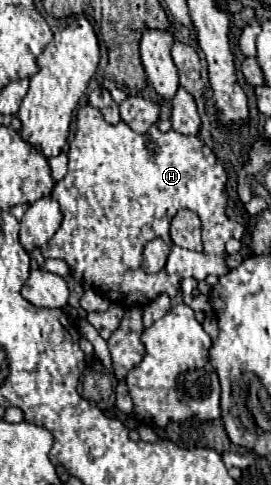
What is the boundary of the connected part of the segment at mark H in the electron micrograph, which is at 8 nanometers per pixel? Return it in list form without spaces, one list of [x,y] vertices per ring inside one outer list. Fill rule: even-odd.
[[[91,105],[79,107],[75,121],[75,137],[69,143],[69,171],[61,181],[55,183],[51,191],[51,197],[57,199],[61,205],[63,223],[59,231],[53,235],[53,239],[41,249],[41,253],[45,257],[67,261],[73,269],[75,281],[89,281],[95,291],[99,291],[103,297],[107,297],[111,303],[123,309],[141,303],[147,305],[159,293],[167,293],[169,297],[173,297],[179,291],[179,281],[185,277],[195,277],[197,281],[201,281],[207,275],[221,277],[229,271],[225,265],[225,243],[233,237],[241,239],[245,227],[225,215],[226,183],[227,171],[223,163],[219,163],[215,153],[205,145],[201,137],[181,135],[177,131],[161,133],[157,125],[153,125],[147,133],[139,135],[133,129],[129,129],[129,125],[125,125],[123,121],[119,121],[117,125],[109,125],[99,113],[99,109]],[[149,143],[157,145],[155,153],[147,149]],[[179,209],[191,209],[199,215],[203,223],[203,253],[179,249],[173,245],[169,237],[169,225]],[[155,237],[161,237],[171,247],[171,253],[167,265],[159,273],[149,275],[141,269],[141,253],[145,243],[153,241]]]

